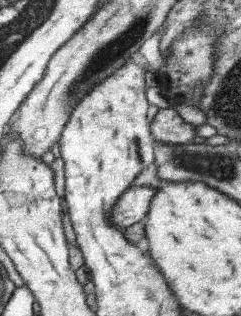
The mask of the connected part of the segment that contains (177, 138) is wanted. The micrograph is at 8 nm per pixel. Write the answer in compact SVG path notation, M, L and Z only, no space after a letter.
M174 107L160 109L150 123L150 132L154 141L179 145L188 143L195 135L195 126L186 123Z

